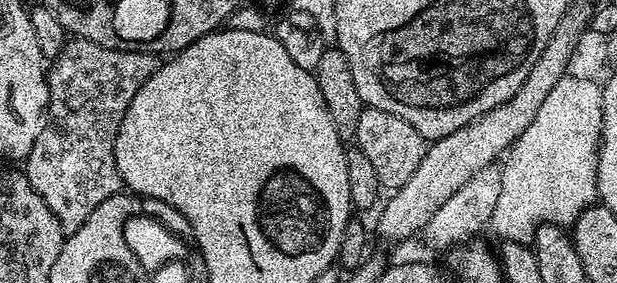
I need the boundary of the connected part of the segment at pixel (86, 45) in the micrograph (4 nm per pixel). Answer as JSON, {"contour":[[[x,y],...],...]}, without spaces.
{"contour":[[[71,37],[66,47],[53,59],[48,70],[48,121],[43,125],[40,136],[36,136],[32,152],[24,160],[24,173],[32,188],[40,192],[44,204],[52,208],[63,231],[72,232],[80,228],[80,224],[84,224],[84,220],[92,216],[92,208],[96,208],[96,204],[104,204],[108,196],[123,189],[122,177],[116,168],[114,155],[116,132],[120,128],[120,120],[124,120],[124,112],[128,112],[128,104],[132,104],[132,96],[140,92],[142,85],[156,73],[159,65],[159,55],[135,50],[113,50],[92,40],[75,37]]]}

